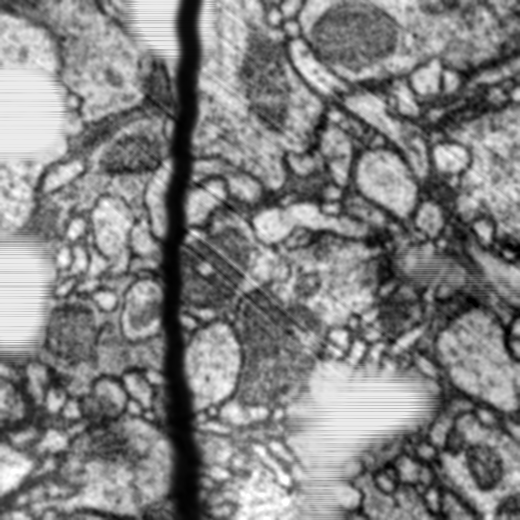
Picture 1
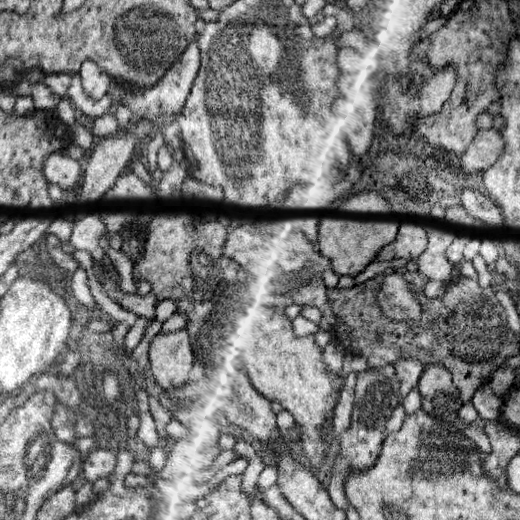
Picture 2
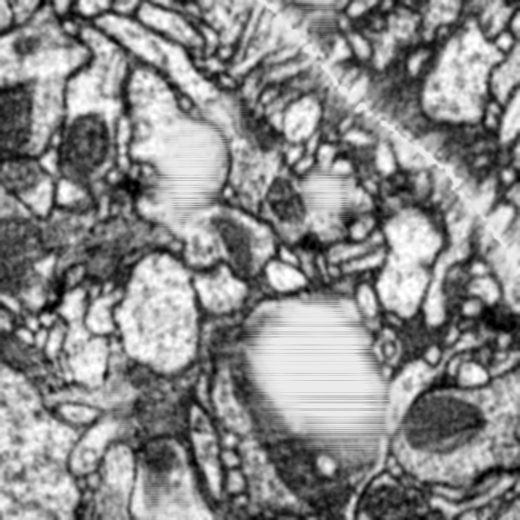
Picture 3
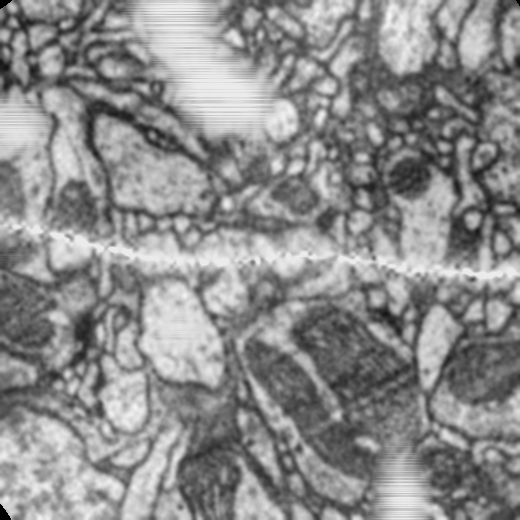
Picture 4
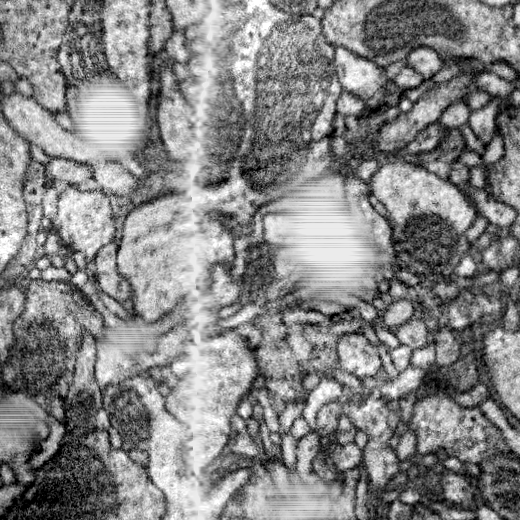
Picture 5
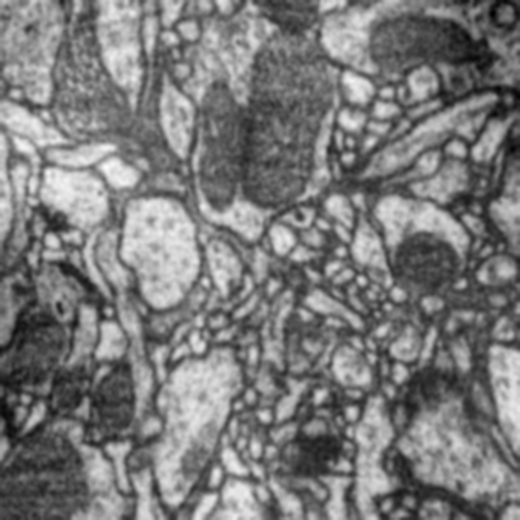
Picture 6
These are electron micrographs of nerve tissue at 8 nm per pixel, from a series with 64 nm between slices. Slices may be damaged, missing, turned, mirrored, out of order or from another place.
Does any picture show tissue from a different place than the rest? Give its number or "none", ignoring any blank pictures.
none

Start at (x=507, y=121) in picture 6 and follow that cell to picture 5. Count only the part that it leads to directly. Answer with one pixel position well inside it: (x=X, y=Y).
(x=484, y=124)

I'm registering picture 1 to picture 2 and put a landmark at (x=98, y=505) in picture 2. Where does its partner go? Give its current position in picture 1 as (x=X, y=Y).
(x=421, y=515)

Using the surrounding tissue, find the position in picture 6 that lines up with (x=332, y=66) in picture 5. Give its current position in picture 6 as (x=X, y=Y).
(x=330, y=81)

